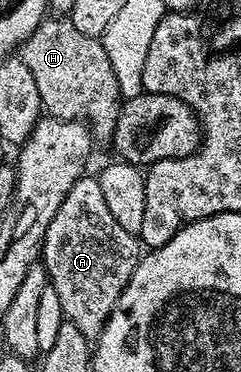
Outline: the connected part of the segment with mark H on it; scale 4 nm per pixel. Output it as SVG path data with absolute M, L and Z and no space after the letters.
M46 19L21 44L19 56L39 86L41 108L48 116L58 117L60 121L80 119L89 126L94 142L112 142L123 95L111 59L107 59L107 51L98 38L83 35L68 19Z

